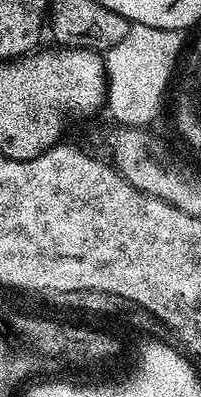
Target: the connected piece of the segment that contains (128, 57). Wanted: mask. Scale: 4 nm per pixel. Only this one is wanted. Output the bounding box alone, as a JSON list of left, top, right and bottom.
[104,24,181,126]

